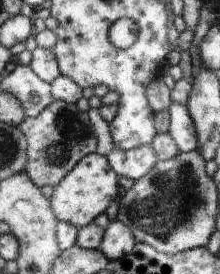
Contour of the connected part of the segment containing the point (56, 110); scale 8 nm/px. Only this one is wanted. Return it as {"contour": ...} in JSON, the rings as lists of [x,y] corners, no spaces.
{"contour":[[[54,100],[43,113],[26,117],[16,127],[23,133],[27,143],[27,160],[23,170],[40,187],[51,186],[54,189],[78,162],[96,150],[98,142],[88,114],[81,112],[76,103]]]}

